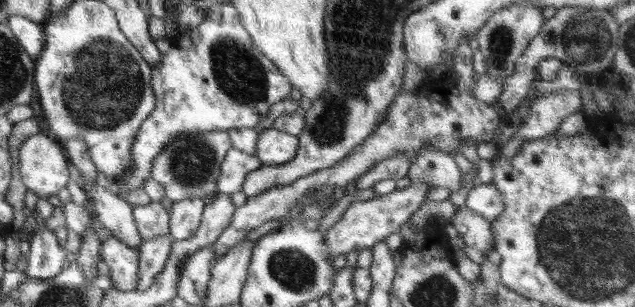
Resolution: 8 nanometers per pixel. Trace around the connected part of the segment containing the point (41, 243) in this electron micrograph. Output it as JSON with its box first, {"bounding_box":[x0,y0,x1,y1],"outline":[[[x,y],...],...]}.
{"bounding_box":[26,225,68,280],"outline":[[[37,225],[26,243],[28,264],[26,280],[52,279],[68,265],[67,252],[57,240],[54,231]]]}

